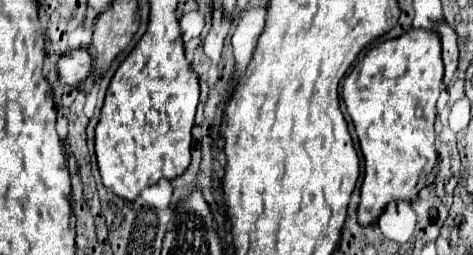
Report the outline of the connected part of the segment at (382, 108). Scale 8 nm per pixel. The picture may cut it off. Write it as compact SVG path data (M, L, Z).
M412 29L398 39L388 39L382 41L382 45L372 47L366 53L366 57L344 79L342 99L354 121L366 165L360 189L360 205L358 205L360 225L370 225L372 221L376 221L390 201L398 199L412 201L420 191L426 173L432 171L436 163L436 151L434 151L436 101L440 95L442 77L444 77L444 63L440 55L440 37L434 31Z

